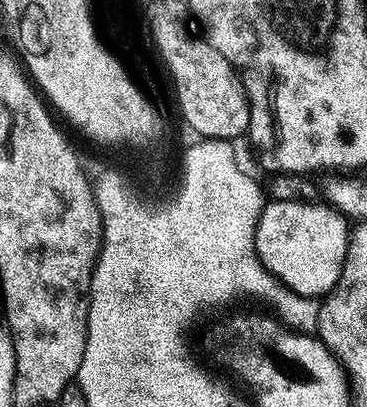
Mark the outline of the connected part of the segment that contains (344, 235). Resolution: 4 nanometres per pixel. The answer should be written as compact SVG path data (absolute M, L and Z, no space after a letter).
M270 201L263 206L263 213L259 217L259 223L255 226L255 249L263 260L263 265L288 289L292 289L297 295L308 299L322 298L337 283L337 279L343 270L343 260L347 254L348 226L339 225L341 217L330 204L303 203L298 207L299 214L295 221L291 221L292 202Z

